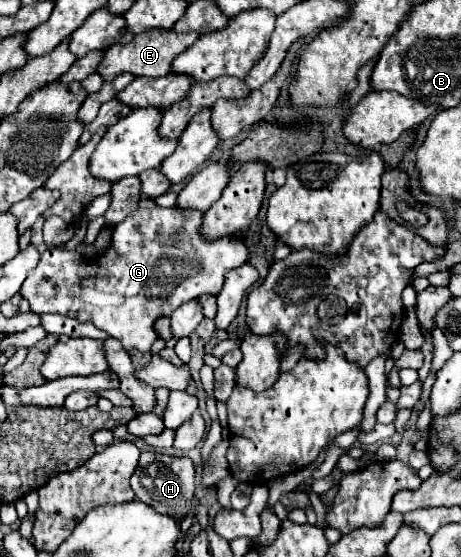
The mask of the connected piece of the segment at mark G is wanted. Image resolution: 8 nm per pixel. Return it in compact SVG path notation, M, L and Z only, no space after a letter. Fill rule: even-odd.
M141 199L139 209L123 223L113 227L111 247L103 255L81 261L77 251L67 251L61 247L47 249L41 255L39 265L23 283L21 295L29 301L33 313L59 313L65 317L73 317L79 323L93 323L109 337L119 339L125 351L151 351L151 345L159 339L159 335L153 331L153 323L159 317L171 317L171 313L179 305L193 301L205 293L217 295L223 287L225 273L247 261L247 247L241 239L223 237L219 241L205 241L199 237L199 227L199 211L179 213L177 209L157 207L153 199Z

